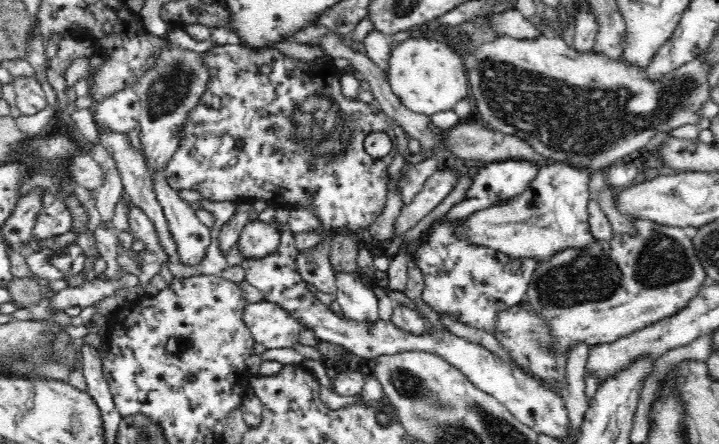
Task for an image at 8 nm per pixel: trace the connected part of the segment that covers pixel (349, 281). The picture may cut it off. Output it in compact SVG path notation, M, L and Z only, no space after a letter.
M333 269L338 285L337 302L342 308L341 315L358 321L375 321L378 319L378 296L374 284L366 284L356 271Z

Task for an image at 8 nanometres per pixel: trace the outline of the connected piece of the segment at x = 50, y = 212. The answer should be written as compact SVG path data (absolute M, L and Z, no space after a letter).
M46 190L45 206L36 218L33 240L48 239L53 236L72 232L73 218L69 209L50 190Z

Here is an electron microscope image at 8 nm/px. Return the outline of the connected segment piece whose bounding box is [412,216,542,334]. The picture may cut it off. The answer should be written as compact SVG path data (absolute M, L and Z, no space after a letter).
M441 217L432 222L413 250L413 261L424 275L421 295L426 304L438 313L446 312L493 334L496 314L526 299L532 274L542 260L530 255L512 257L500 249L475 244L465 232L466 217L458 217L454 222Z

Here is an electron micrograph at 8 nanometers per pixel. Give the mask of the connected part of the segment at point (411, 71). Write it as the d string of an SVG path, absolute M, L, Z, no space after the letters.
M410 37L393 46L391 51L388 82L394 94L410 110L431 117L453 110L460 100L470 99L466 67L458 52L448 45L433 39Z

